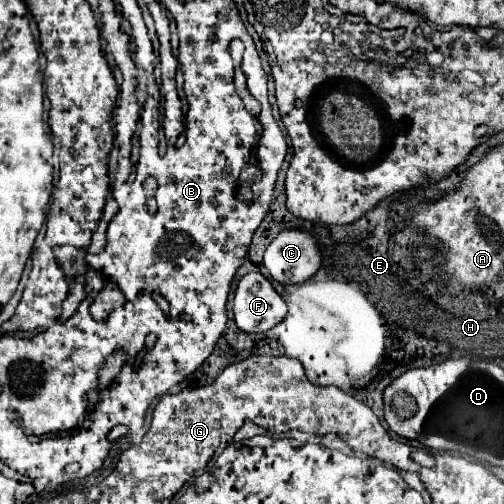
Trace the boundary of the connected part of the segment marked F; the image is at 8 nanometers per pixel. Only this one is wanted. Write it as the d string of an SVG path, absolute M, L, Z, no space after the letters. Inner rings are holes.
M248 272L236 288L234 318L244 332L266 332L286 316L286 302L260 272Z

